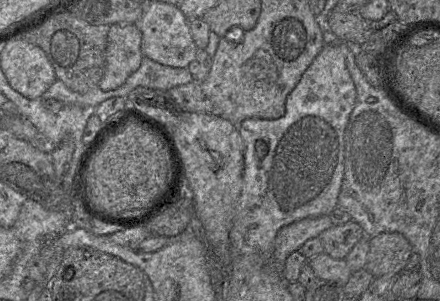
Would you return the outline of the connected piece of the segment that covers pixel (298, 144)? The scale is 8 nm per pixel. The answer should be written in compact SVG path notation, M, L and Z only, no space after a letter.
M341 41L324 45L321 52L315 57L311 65L302 75L298 84L287 96L285 103L286 111L283 117L276 120L250 118L238 124L238 131L244 145L244 170L243 186L240 197L236 203L235 216L229 234L233 256L252 252L272 255L275 237L283 226L307 217L329 215L333 209L338 206L338 196L344 175L344 132L356 102L355 85L346 66L346 57L352 50L353 46L351 44Z

